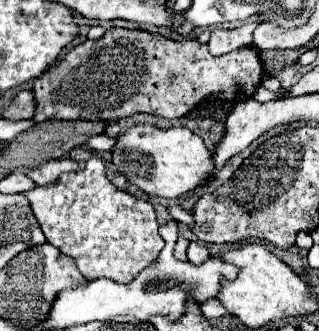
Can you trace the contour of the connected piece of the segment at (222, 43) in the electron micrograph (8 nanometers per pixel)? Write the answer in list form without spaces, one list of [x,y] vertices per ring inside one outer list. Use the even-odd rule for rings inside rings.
[[[249,21],[249,23],[243,23],[239,29],[213,29],[209,43],[207,43],[209,53],[219,57],[219,55],[231,53],[241,47],[251,47],[255,27],[257,27],[257,23]]]

